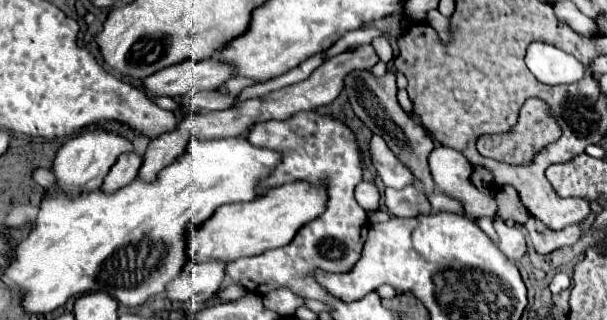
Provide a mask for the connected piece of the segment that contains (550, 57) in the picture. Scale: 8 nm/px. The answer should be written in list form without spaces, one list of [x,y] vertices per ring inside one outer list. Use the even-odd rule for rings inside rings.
[[[531,43],[525,63],[529,71],[547,85],[575,83],[580,81],[586,67],[574,56],[547,43]]]

